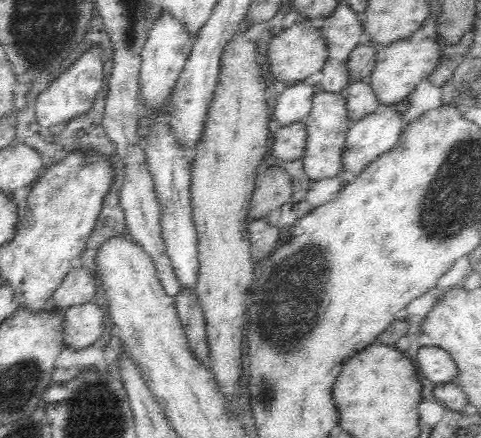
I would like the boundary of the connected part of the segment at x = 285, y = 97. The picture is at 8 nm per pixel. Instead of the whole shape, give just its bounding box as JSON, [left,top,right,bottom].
[271,82,315,127]

